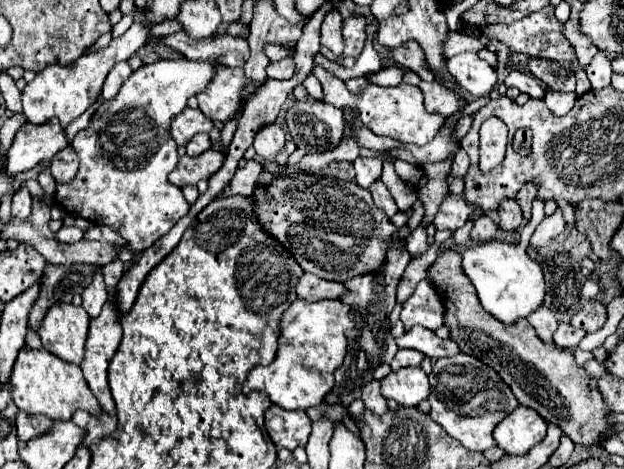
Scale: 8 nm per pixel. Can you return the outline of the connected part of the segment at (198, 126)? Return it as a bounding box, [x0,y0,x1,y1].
[170,108,214,146]

